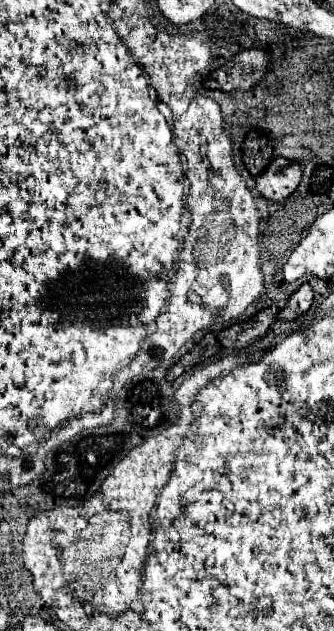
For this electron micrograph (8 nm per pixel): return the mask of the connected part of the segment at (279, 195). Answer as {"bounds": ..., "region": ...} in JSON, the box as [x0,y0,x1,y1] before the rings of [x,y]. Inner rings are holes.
{"bounds":[257,158,303,202],"region":[[[277,158],[269,164],[269,168],[261,176],[257,176],[257,190],[267,200],[279,202],[297,190],[301,176],[303,176],[301,164],[287,158]]]}

